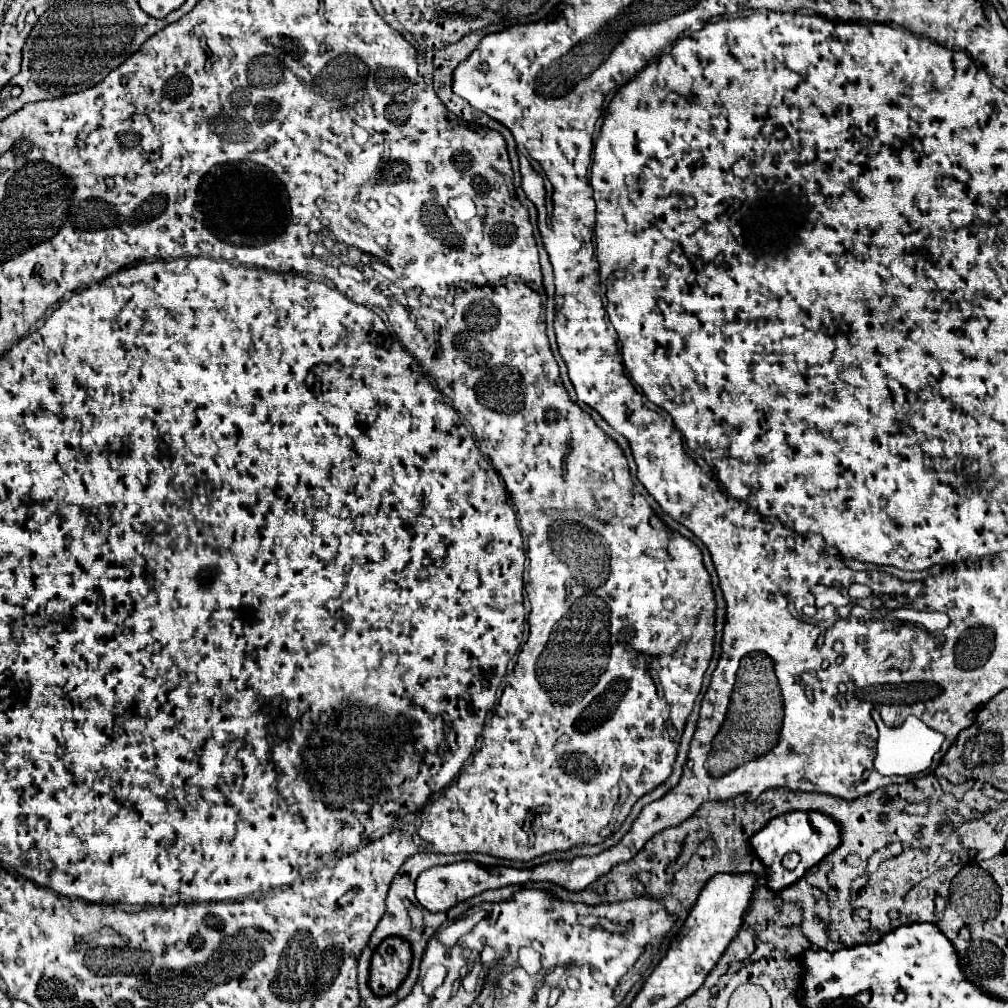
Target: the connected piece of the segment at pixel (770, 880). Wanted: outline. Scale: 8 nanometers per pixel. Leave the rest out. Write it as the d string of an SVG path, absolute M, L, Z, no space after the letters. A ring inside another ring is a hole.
M791 811L791 813L779 815L779 817L771 819L751 839L751 847L755 847L755 853L759 855L759 859L763 859L763 863L767 863L767 887L773 887L773 891L781 891L783 887L799 881L805 875L805 871L809 871L813 865L817 865L825 855L835 851L839 845L841 845L839 823L833 817L823 815L821 811ZM809 819L811 819L813 829L819 831L819 833L811 833ZM793 851L801 855L801 861L791 871L791 869L783 867L783 857L787 853L793 853Z

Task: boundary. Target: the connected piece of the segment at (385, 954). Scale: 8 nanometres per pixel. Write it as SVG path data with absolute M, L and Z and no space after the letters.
M387 937L371 959L369 987L375 995L389 995L399 989L413 959L411 945L403 937Z

